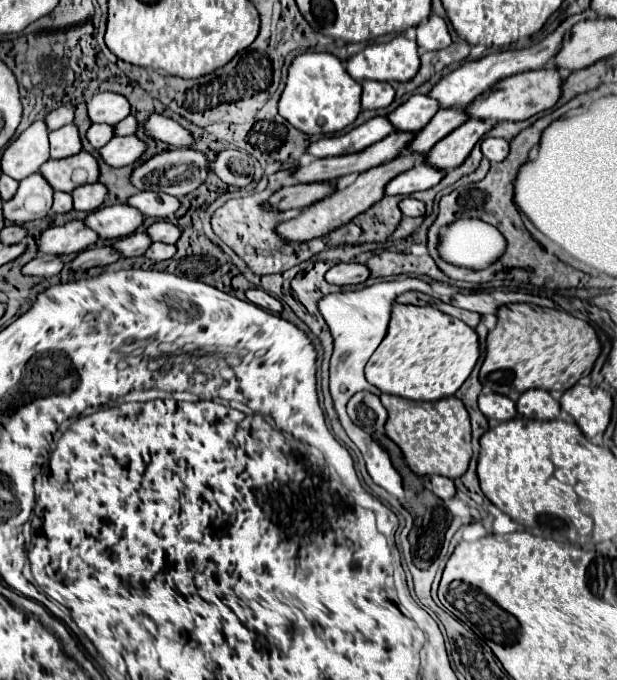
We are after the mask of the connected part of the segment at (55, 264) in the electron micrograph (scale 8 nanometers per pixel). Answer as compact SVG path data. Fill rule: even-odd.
M47 254L47 256L37 256L29 264L25 264L23 274L29 274L29 276L55 276L63 270L63 266L65 264L59 256Z

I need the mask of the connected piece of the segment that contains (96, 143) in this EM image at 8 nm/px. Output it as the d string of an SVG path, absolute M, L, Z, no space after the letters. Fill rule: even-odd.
M93 124L87 130L87 138L93 144L93 148L97 148L97 150L103 148L113 136L115 136L115 126L109 126L109 124Z

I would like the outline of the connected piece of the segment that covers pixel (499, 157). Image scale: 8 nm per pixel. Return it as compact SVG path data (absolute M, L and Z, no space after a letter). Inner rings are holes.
M485 138L481 142L481 152L491 162L503 162L509 156L509 142L503 138Z

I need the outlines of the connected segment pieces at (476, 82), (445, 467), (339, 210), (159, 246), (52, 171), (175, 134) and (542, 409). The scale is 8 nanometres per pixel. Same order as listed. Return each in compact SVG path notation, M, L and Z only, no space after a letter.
M587 8L581 14L573 14L569 16L565 22L559 24L559 28L555 32L551 32L545 40L541 40L539 44L531 46L531 48L523 48L523 50L503 50L503 52L495 52L489 56L483 56L479 60L469 60L465 64L461 64L457 70L453 70L451 74L447 74L445 78L441 78L435 88L429 92L429 96L433 96L435 100L439 100L441 108L453 108L453 106L465 106L469 102L473 102L477 96L481 96L485 90L489 90L497 80L519 74L519 72L527 72L527 70L539 70L545 68L553 62L553 58L557 56L557 52L561 50L563 38L569 34L569 30L581 20L581 18L589 18L595 12L591 8Z
M381 394L381 402L389 412L385 432L403 450L409 468L419 476L441 474L459 478L467 472L473 456L471 422L463 402L455 396L437 402L411 402L405 398Z
M407 152L403 156L397 156L395 160L391 162L385 162L377 168L371 168L363 174L357 176L357 180L353 184L349 184L347 188L343 190L337 190L333 192L333 196L309 206L307 212L301 212L297 218L291 218L287 222L281 224L281 228L277 228L277 232L281 232L281 236L285 236L287 240L297 240L297 242L303 242L303 240L311 240L311 238L317 238L317 236L323 236L325 232L331 232L333 228L339 228L341 224L347 224L353 216L365 212L371 204L375 204L377 200L383 198L385 194L385 186L389 184L389 180L393 180L395 176L399 176L401 172L407 172L411 170L415 164L425 164L427 160L427 154L421 154L421 152Z
M153 242L153 244L149 246L149 250L145 252L145 256L151 258L151 260L169 260L169 258L175 256L175 252L177 252L177 246L175 246L175 244Z
M79 152L77 156L45 162L41 174L53 184L53 190L73 192L83 184L99 180L99 162L93 154Z
M153 114L145 126L147 126L149 136L153 136L169 146L175 146L175 148L191 148L195 142L193 134L187 128L183 128L179 122L165 118L161 114Z
M527 390L517 400L517 410L525 418L553 420L559 416L559 402L547 390Z

